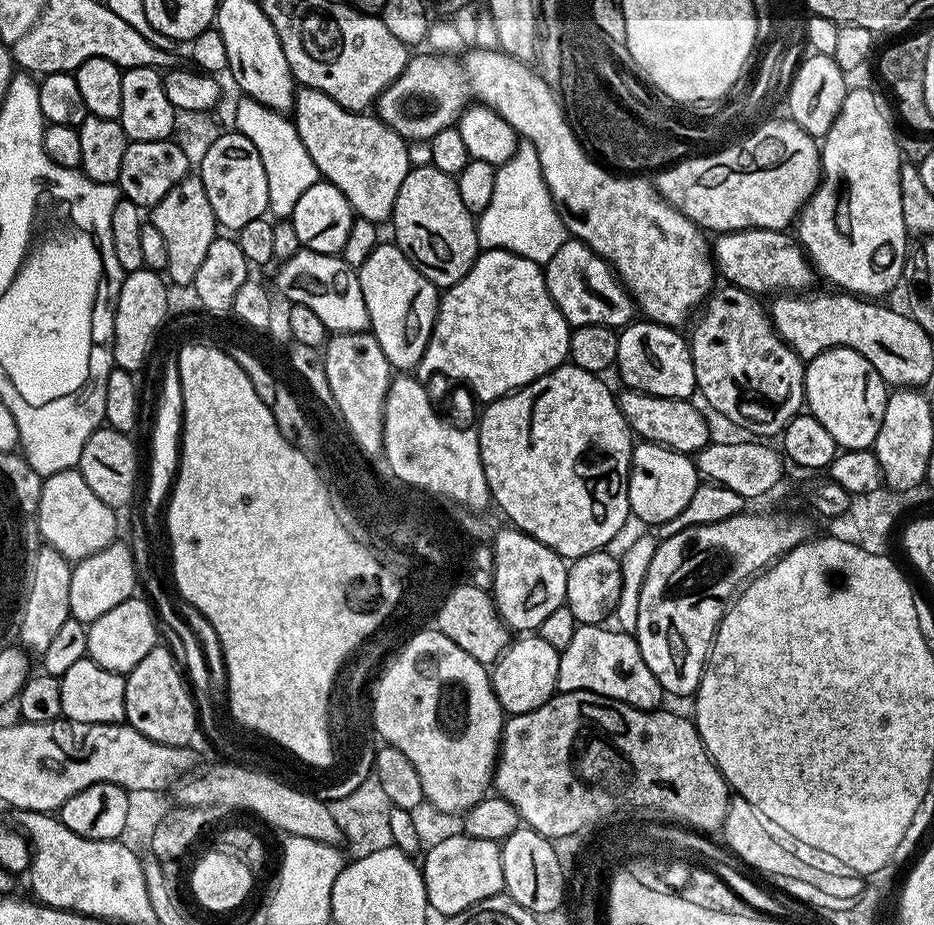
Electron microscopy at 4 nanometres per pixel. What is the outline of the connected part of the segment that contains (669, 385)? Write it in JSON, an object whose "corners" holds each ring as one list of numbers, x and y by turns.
{"corners":[[647,318,619,329,618,358,615,371,620,371,620,380,625,389,643,392,646,396,661,396,675,400,687,400,697,391,694,378,694,362,689,341,679,335,677,329,666,324,654,324]]}

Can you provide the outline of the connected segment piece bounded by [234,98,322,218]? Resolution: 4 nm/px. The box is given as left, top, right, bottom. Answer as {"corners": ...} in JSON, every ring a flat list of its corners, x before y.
{"corners":[[240,98,236,104,234,128,254,142,254,150,258,150,258,158,262,158,262,166,266,170,268,212,276,215,276,218,291,217,298,198,302,198,310,186,322,180,318,166,314,166,314,158,310,158,306,146,302,146,295,123,283,112,275,112,258,102]]}

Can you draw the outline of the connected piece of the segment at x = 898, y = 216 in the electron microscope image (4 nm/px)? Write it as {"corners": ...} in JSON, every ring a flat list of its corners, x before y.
{"corners":[[849,87,846,98,842,102,842,110,838,118,834,118,834,126,830,126,828,133,822,137,822,147,820,149,820,183,817,184,815,192,808,199,808,203,800,210,798,223,794,232,800,241,801,248,804,249,812,267,817,273,820,272,829,280,829,285,843,290,849,294,855,294,861,298,884,298,887,292,892,292,896,288,896,283,904,280,904,261,908,259,910,251,910,233,906,230,904,219,902,218,902,194,898,190,898,178,900,177,900,148,896,145,896,132,892,129,892,124,888,121,888,116,884,113,884,108,880,105,880,100,868,88]]}

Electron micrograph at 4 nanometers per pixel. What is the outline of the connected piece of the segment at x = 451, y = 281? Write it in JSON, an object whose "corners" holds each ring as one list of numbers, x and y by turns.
{"corners":[[431,164,409,167,398,198,394,198,390,227,402,254,437,289,454,286,474,266,481,251,476,225,474,214,466,210,462,194,458,194,455,176,442,174]]}

